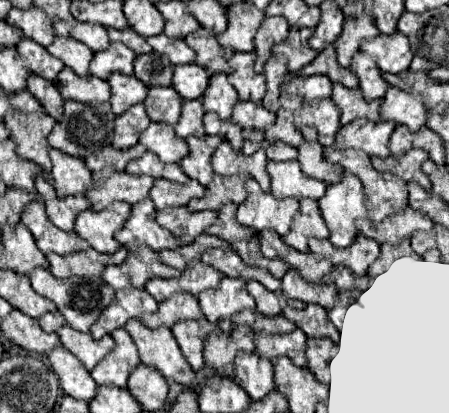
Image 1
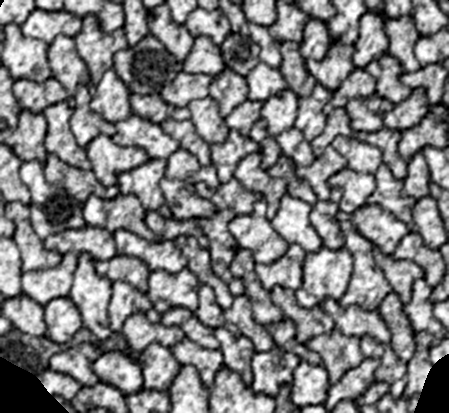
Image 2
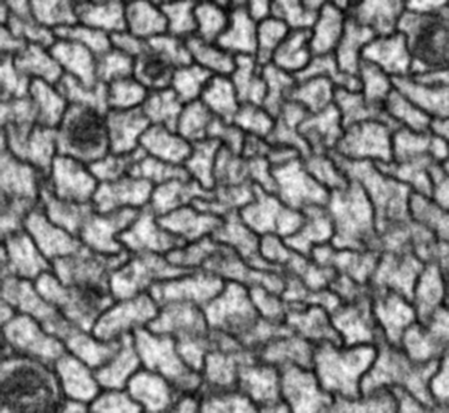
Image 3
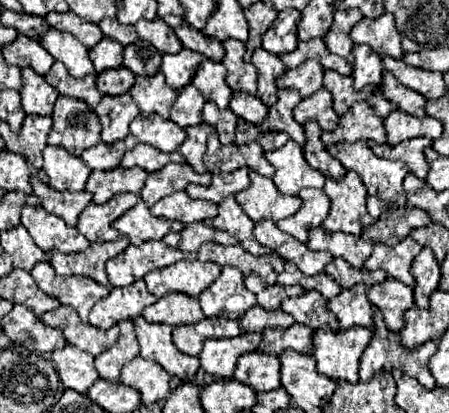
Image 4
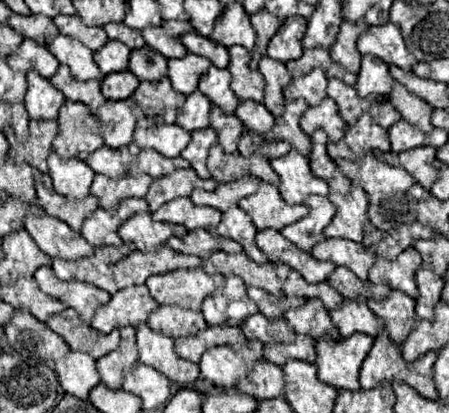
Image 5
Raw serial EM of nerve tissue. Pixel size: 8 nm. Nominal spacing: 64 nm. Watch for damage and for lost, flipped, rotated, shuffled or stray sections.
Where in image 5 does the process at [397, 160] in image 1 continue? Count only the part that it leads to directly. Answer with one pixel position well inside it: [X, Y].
[420, 162]

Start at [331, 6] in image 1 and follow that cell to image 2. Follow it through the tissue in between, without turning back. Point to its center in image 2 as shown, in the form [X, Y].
[407, 115]

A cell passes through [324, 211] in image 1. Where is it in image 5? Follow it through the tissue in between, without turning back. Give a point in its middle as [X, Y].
[351, 223]

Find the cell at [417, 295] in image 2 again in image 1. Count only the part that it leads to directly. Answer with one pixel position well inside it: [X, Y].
[443, 184]

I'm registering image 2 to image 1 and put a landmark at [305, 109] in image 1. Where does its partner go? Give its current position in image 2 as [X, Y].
[345, 168]

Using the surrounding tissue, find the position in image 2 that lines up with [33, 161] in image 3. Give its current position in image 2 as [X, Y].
[88, 65]

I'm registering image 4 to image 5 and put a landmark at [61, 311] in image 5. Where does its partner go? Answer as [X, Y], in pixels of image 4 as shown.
[60, 309]

